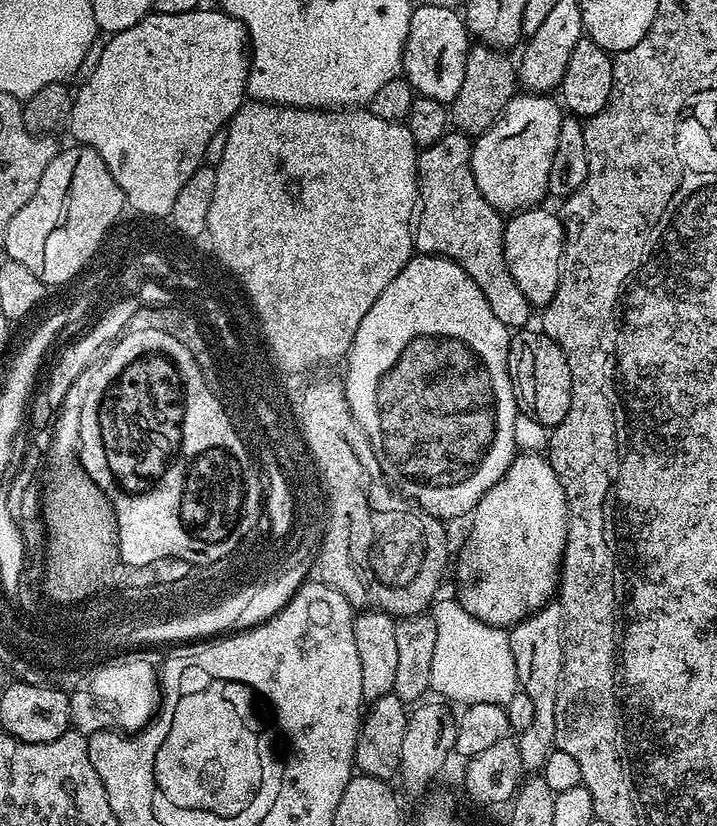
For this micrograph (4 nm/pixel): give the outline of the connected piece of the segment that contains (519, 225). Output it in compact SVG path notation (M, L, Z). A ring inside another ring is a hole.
M544 206L517 212L504 226L506 266L518 282L518 290L526 294L533 309L543 310L554 298L560 281L560 259L564 253L564 222L559 215L547 212Z

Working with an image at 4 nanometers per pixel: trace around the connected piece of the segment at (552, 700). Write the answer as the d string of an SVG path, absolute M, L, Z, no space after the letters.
M549 602L519 624L511 625L508 641L510 650L514 650L516 683L530 698L530 706L534 706L534 718L529 728L519 733L518 743L523 771L535 773L556 747L556 707L564 673L564 626L559 603Z

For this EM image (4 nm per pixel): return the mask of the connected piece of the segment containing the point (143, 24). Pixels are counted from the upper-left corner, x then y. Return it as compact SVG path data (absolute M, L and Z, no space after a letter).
M200 6L197 7L195 12L187 12L186 14L162 14L161 12L148 14L136 25L115 33L105 43L98 64L84 76L86 77L84 85L78 90L75 89L72 98L72 116L66 125L67 131L72 131L72 136L76 139L73 141L77 145L93 148L102 158L102 162L106 162L114 182L118 182L118 186L124 191L124 199L131 211L141 212L149 217L154 212L170 211L171 207L174 206L175 198L178 197L179 190L186 184L186 180L204 164L206 144L213 137L214 132L219 127L227 125L228 121L232 119L232 115L246 103L249 63L250 41L248 32L244 29L242 21L235 20L234 17L229 16L223 10L211 12L210 9Z

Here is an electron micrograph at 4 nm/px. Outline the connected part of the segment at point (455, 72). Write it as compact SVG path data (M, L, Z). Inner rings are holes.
M444 4L413 7L410 30L404 43L402 76L413 93L451 105L458 94L458 86L462 86L462 74L466 74L469 47L468 25L459 11L455 12Z

